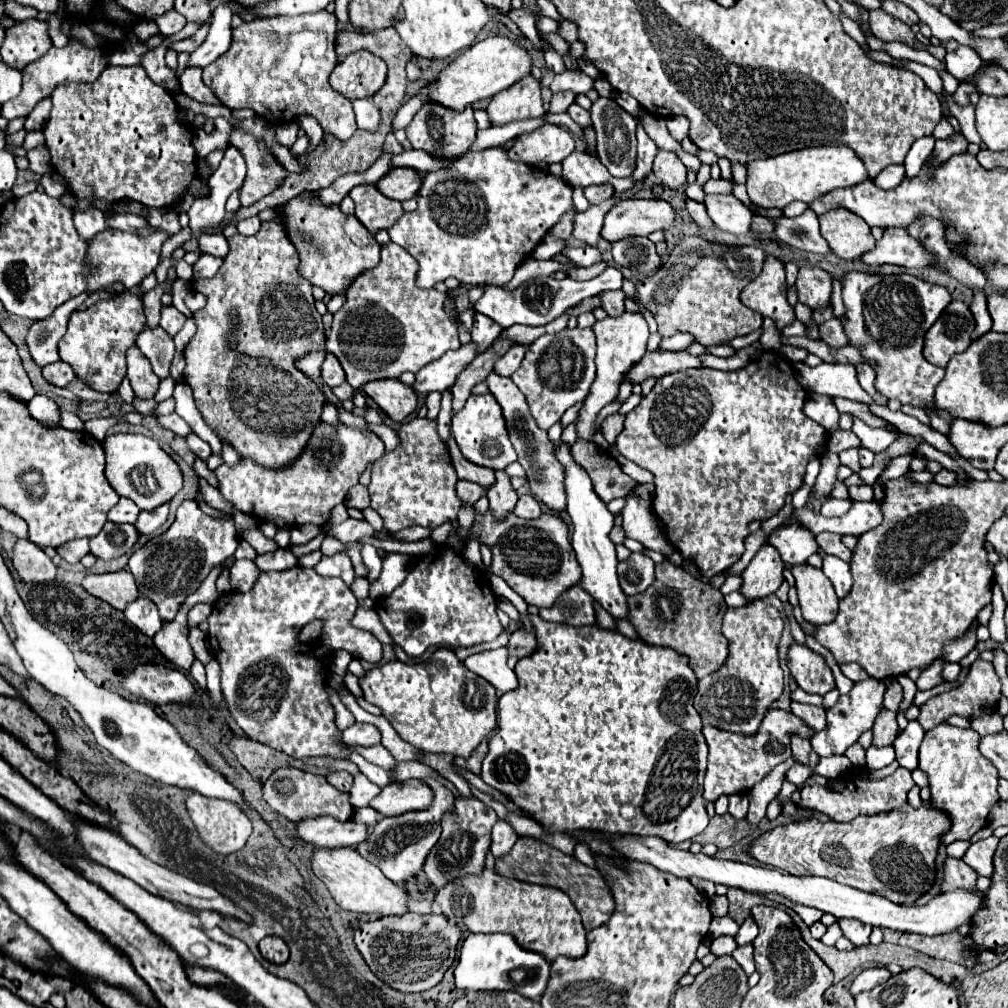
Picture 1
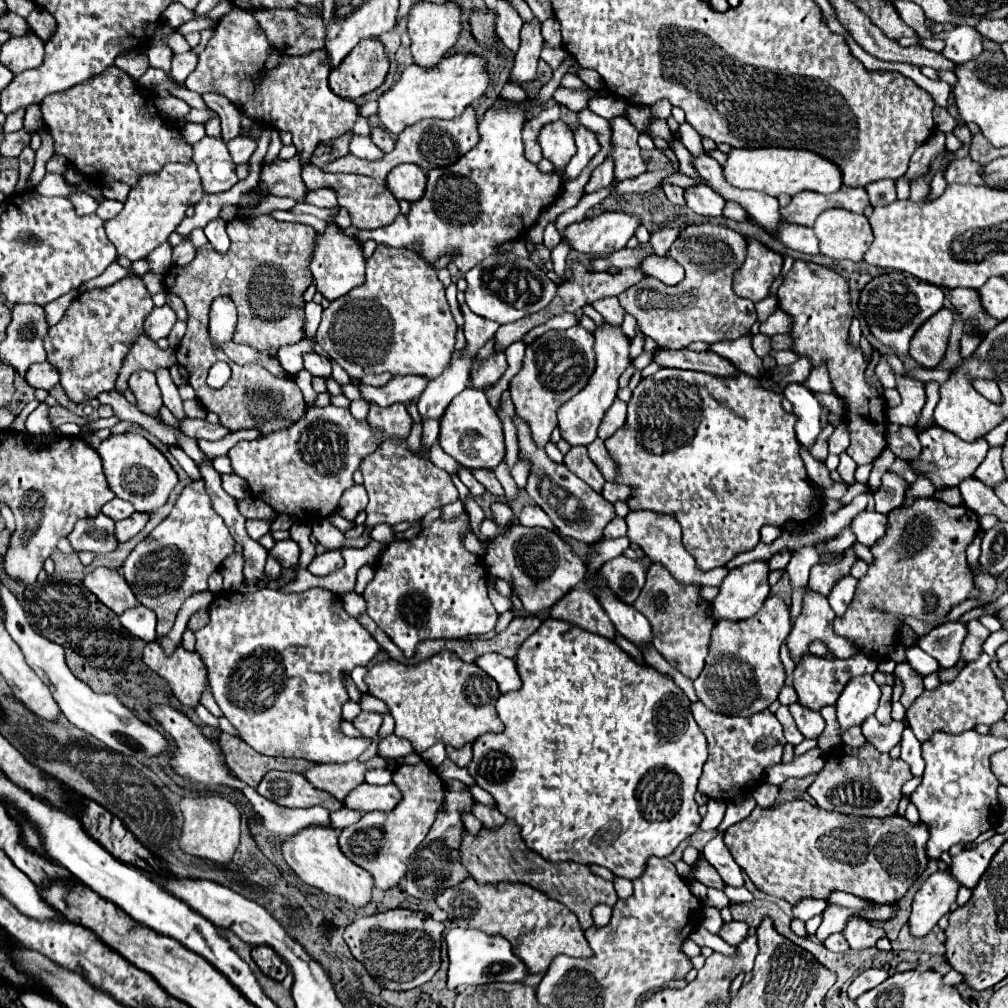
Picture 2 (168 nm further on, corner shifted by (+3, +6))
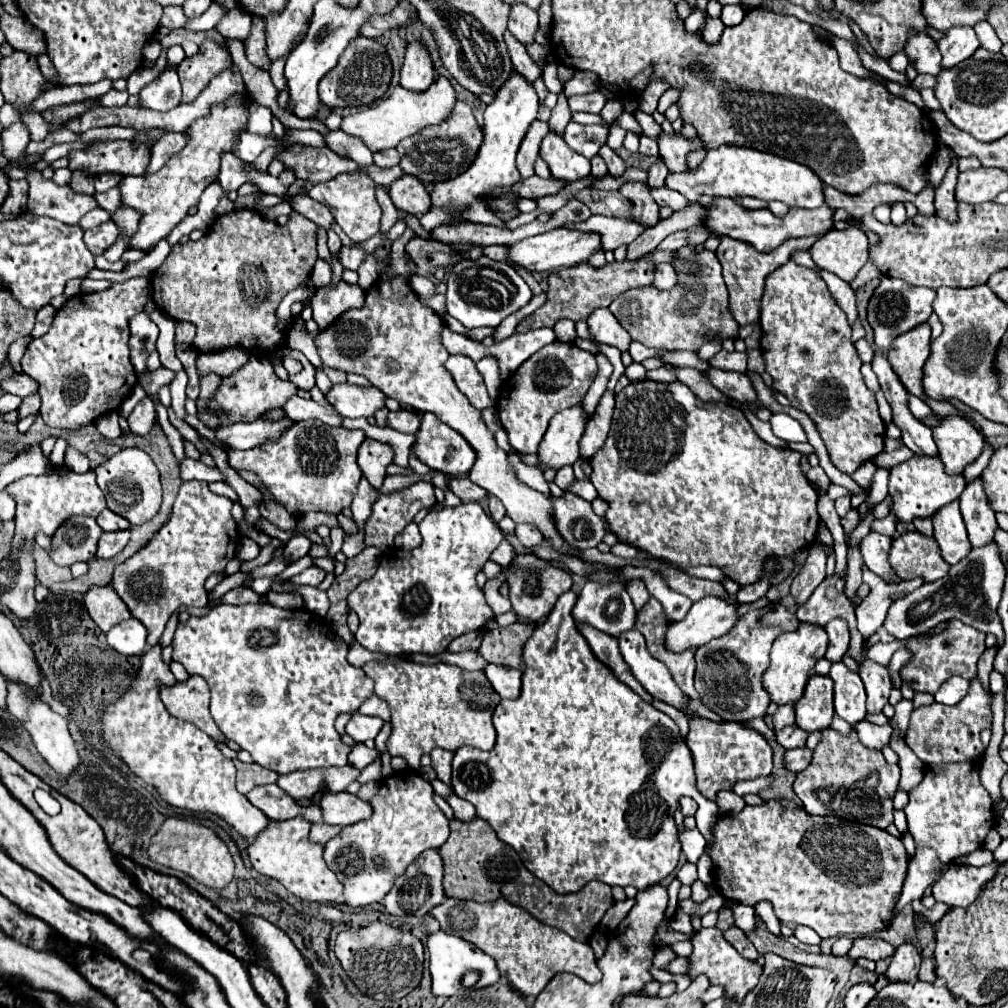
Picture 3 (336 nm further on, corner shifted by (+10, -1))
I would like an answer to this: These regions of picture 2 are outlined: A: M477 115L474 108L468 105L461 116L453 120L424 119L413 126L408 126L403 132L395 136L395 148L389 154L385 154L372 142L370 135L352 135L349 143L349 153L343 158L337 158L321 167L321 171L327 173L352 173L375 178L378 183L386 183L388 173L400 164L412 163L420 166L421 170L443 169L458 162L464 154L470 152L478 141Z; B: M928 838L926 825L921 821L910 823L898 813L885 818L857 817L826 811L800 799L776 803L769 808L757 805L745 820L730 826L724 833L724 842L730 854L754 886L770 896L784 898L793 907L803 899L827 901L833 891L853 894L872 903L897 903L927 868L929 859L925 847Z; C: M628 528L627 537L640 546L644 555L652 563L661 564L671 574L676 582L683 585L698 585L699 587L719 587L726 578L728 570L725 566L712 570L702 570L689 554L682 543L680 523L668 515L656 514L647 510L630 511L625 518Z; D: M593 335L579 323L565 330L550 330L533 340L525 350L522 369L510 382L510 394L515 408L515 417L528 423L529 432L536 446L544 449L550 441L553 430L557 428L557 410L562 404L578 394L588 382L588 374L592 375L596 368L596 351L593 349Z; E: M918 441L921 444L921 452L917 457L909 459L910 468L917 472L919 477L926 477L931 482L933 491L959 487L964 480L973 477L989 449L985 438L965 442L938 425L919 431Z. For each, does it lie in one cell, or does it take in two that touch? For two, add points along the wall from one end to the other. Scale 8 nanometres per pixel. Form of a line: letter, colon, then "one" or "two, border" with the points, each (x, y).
A: two, border (349, 153), (369, 160), (379, 159), (385, 154)
B: one
C: one
D: one
E: one

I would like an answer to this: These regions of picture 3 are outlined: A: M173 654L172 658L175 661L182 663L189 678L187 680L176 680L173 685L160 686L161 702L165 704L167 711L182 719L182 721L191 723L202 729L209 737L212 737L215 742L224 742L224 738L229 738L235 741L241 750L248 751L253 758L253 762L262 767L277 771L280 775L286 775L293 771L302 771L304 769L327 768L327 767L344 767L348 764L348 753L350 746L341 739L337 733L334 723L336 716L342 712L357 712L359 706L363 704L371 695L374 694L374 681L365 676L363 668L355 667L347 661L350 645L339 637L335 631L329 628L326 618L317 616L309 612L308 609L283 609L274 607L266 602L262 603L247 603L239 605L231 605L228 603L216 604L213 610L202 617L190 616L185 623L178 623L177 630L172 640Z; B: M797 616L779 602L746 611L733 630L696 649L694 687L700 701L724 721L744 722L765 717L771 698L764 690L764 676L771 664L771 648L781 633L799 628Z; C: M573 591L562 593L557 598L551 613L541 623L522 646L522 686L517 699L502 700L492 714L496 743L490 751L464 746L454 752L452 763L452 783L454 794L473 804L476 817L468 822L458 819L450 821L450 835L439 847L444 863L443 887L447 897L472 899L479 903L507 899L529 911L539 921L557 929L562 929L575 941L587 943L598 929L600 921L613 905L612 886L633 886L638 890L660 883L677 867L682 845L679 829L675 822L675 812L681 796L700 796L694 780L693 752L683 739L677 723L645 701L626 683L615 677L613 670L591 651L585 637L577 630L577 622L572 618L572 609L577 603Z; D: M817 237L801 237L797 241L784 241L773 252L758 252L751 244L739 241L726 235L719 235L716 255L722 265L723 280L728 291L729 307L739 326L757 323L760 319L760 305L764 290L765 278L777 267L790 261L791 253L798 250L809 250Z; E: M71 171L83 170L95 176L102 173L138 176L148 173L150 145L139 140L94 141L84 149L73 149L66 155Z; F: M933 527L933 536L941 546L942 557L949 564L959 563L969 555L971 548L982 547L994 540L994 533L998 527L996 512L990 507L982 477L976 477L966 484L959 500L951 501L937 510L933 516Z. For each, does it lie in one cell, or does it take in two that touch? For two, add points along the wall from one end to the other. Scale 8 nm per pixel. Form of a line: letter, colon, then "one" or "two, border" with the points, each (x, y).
A: two, border (190, 676), (192, 674), (199, 675), (208, 686), (209, 713), (224, 737)
B: one
C: two, border (476, 816), (482, 818), (538, 878), (557, 892), (575, 891), (592, 879), (611, 886)
D: one
E: one
F: two, border (959, 500), (960, 514), (972, 547)

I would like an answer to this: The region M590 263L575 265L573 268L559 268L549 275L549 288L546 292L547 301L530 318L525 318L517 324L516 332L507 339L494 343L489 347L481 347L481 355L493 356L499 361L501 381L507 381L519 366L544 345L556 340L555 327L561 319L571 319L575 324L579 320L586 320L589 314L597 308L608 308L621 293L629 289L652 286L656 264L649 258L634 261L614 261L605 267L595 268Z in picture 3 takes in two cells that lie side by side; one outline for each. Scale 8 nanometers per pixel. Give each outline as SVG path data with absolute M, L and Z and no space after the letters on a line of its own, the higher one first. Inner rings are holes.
M649 258L634 261L614 261L605 267L595 268L590 263L575 265L573 268L559 268L549 275L549 288L546 292L547 301L530 318L525 318L517 324L516 333L526 333L533 328L553 328L561 319L571 319L575 324L579 320L586 320L589 314L597 308L608 308L621 293L629 289L652 286L656 264Z
M550 327L533 328L526 333L513 333L507 339L489 347L481 347L481 355L493 356L499 361L501 381L507 381L519 366L544 345L556 340L555 330Z

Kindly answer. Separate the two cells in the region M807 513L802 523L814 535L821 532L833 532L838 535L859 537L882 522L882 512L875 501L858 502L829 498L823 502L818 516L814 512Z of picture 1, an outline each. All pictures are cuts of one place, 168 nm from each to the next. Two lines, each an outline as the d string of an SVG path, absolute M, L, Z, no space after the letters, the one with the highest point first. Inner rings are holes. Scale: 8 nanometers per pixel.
M829 498L823 502L821 506L821 510L819 513L820 517L824 518L833 518L833 517L840 517L842 514L847 512L847 509L851 507L850 499L836 499L836 498Z
M851 501L851 507L840 517L824 518L816 516L814 512L807 513L807 518L802 523L814 535L821 532L833 532L838 535L852 535L859 537L872 528L878 527L882 522L882 512L875 501Z

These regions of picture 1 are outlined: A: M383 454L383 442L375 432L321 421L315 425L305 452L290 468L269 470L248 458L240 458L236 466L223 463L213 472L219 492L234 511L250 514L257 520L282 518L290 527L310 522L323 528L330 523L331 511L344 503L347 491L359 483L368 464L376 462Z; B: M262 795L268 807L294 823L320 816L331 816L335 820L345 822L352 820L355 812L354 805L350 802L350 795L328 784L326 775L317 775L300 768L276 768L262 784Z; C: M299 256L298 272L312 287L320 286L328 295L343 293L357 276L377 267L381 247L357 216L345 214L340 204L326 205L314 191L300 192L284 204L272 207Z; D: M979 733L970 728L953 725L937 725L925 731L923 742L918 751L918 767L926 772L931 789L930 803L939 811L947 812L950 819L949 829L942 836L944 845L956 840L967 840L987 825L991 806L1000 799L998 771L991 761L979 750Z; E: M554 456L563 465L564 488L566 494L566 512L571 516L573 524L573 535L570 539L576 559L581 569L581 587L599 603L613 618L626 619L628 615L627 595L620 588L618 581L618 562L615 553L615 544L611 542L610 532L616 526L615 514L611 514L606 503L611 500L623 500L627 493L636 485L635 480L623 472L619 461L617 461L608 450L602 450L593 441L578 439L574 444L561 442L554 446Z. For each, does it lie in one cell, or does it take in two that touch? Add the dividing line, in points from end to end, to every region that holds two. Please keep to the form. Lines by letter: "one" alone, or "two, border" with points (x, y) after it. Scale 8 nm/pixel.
A: one
B: one
C: one
D: one
E: two, border (572, 444), (570, 448), (571, 454), (589, 476), (594, 492), (605, 503)

